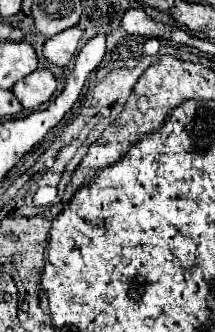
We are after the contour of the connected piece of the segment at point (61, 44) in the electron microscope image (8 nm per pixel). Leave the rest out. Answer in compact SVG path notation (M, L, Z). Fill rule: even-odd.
M78 26L52 36L44 44L46 60L50 64L54 64L54 66L66 66L74 58L74 54L76 54L76 46L78 46L80 38L82 38L82 32L80 32Z

